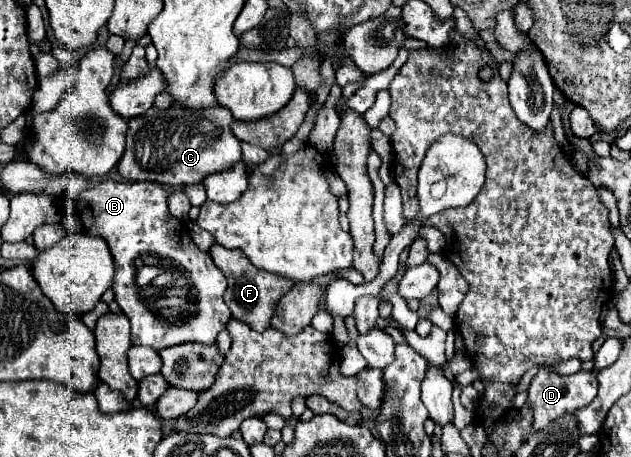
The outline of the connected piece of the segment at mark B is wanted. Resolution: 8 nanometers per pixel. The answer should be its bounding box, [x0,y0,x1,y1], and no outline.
[77,181,230,351]

